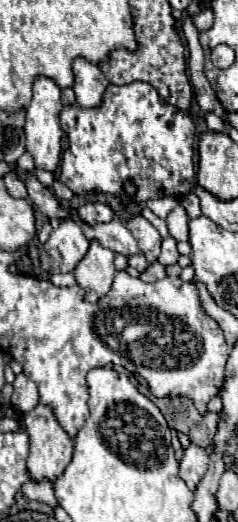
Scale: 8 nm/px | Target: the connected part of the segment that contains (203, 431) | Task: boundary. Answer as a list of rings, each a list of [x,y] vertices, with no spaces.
[[[138,381],[138,389],[156,403],[156,407],[162,411],[162,415],[166,417],[168,425],[174,431],[186,433],[190,437],[190,441],[198,447],[208,447],[212,443],[212,437],[216,433],[216,421],[218,421],[218,413],[206,413],[200,415],[194,407],[194,403],[190,403],[190,399],[186,397],[164,397],[158,399],[154,397],[144,381]]]

